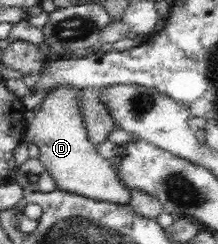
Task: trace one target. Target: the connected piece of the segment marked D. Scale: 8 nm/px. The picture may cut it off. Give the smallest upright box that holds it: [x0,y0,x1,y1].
[25,89,131,206]

